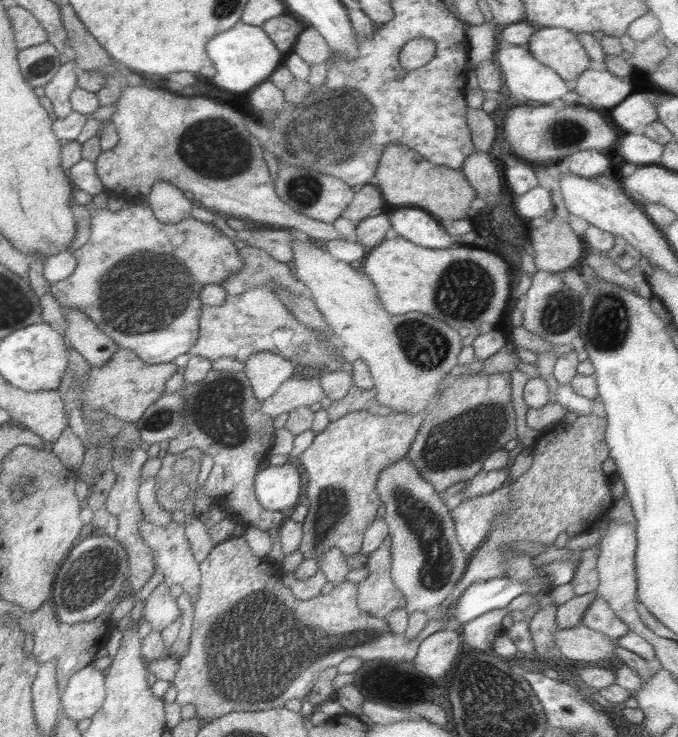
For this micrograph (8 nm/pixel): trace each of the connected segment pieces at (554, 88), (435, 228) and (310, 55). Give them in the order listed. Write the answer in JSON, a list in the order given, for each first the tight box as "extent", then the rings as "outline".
[{"extent":[493,44,567,104],"outline":[[[501,44],[493,58],[497,58],[499,70],[503,72],[505,86],[515,96],[547,104],[559,100],[567,92],[565,80],[549,66],[537,62],[537,58],[533,58],[527,48]]]},{"extent":[389,208,479,250],"outline":[[[397,208],[389,216],[389,222],[399,238],[427,250],[447,250],[479,240],[475,232],[467,232],[463,236],[447,234],[447,230],[439,226],[441,222],[437,222],[437,218],[419,208]]]},{"extent":[293,28,333,64],"outline":[[[307,28],[299,34],[295,46],[293,46],[293,54],[301,56],[303,62],[311,64],[329,64],[329,60],[333,58],[333,54],[327,48],[327,42],[323,40],[323,36],[315,30],[315,28]]]}]

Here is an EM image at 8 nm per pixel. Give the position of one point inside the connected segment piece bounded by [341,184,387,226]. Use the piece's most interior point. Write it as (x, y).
(368, 202)

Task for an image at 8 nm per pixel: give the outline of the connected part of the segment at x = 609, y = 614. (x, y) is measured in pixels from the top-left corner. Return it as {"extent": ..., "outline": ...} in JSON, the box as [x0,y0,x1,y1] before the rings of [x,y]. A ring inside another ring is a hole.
{"extent":[581,596,631,640],"outline":[[[595,596],[591,600],[587,610],[583,612],[581,624],[599,634],[605,634],[607,638],[613,638],[613,640],[619,640],[621,636],[631,632],[629,626],[615,616],[615,612],[609,608],[605,598],[601,598],[601,596]]]}

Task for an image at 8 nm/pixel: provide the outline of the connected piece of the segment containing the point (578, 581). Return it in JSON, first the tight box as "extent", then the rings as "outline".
{"extent":[571,546,599,596],"outline":[[[591,546],[579,552],[579,566],[575,568],[575,576],[571,580],[575,588],[575,596],[583,596],[587,592],[595,592],[599,588],[599,570],[597,570],[599,548]]]}

